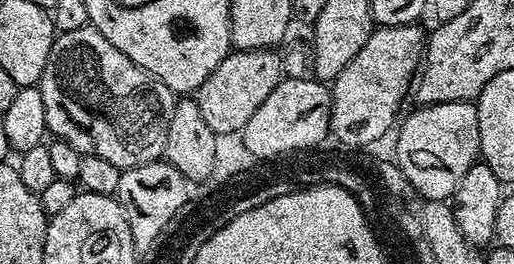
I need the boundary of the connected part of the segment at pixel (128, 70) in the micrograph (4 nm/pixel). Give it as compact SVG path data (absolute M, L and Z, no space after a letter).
M89 25L57 34L38 86L46 105L48 131L63 143L69 143L81 155L97 155L121 169L154 163L163 156L177 96L161 79L134 65L122 49L114 49L96 27Z

